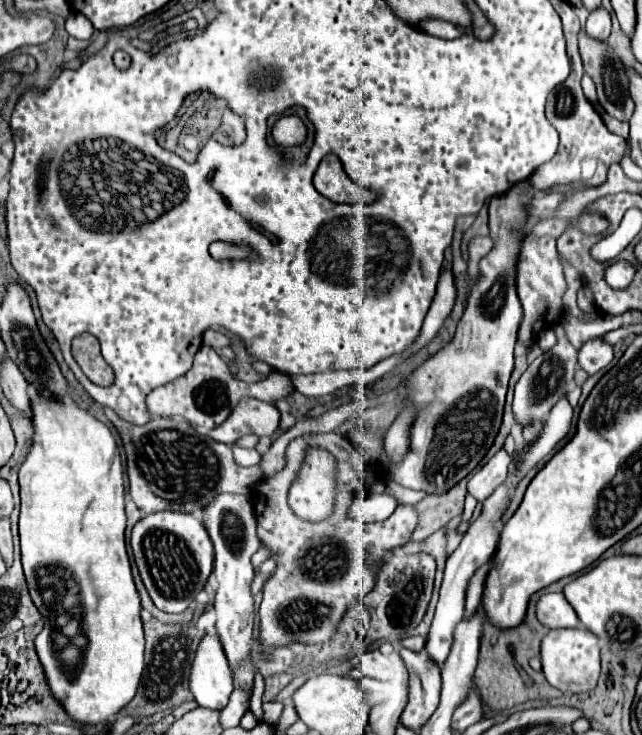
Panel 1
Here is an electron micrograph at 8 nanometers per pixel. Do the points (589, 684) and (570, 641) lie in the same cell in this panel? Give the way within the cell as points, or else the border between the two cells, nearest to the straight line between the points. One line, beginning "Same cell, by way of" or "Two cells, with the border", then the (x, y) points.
Same cell, by way of (569, 667)

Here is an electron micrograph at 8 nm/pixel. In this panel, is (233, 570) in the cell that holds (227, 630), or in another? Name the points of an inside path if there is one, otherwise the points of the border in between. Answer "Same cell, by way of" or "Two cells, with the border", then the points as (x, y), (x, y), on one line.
Same cell, by way of (224, 630), (234, 600)

